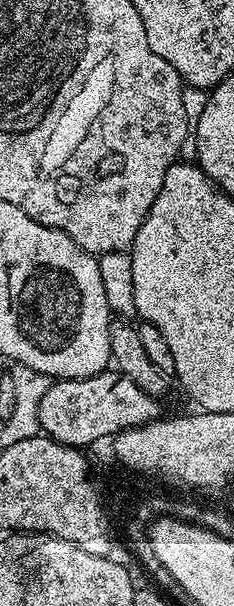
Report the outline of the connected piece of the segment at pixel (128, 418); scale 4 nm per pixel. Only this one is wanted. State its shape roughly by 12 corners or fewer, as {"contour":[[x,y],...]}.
{"contour":[[117,370],[54,380],[38,426],[82,450],[159,419]]}

